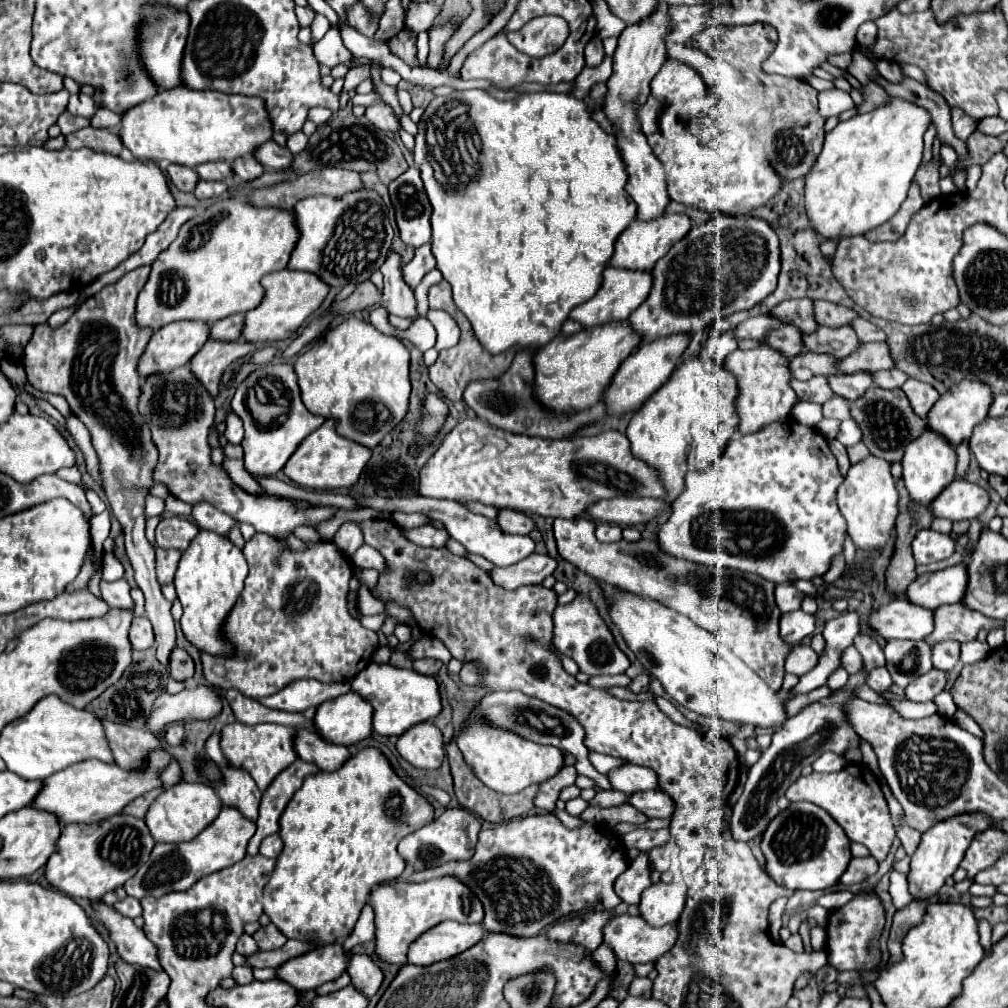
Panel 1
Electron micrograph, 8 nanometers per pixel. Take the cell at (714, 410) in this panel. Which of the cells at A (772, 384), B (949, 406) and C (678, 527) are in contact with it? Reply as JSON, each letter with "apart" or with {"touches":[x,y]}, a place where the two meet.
{"A":{"touches":[736,397]},"B":"apart","C":{"touches":[704,470]}}

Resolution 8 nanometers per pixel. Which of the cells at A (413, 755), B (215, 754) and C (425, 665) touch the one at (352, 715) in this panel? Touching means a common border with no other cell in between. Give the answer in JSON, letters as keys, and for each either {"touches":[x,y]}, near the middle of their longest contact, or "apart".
{"A":"apart","B":"apart","C":"apart"}

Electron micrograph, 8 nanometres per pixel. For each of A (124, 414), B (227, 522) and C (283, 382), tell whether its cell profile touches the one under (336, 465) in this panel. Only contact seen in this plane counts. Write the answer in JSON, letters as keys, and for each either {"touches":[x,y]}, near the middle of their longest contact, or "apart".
{"A":"apart","B":"apart","C":{"touches":[301,442]}}

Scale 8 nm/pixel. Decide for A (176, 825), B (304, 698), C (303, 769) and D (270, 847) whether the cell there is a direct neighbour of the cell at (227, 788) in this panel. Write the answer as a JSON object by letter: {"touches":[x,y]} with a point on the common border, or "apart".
{"A":{"touches":[219,796]},"B":"apart","C":{"touches":[258,806]},"D":"apart"}

